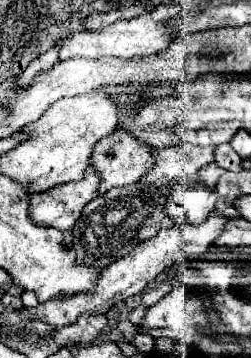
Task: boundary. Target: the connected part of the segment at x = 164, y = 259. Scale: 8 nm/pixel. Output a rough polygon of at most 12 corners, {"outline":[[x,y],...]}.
{"outline":[[228,218],[172,226],[100,272],[86,294],[24,308],[60,330],[142,294],[166,268],[204,254]]}

